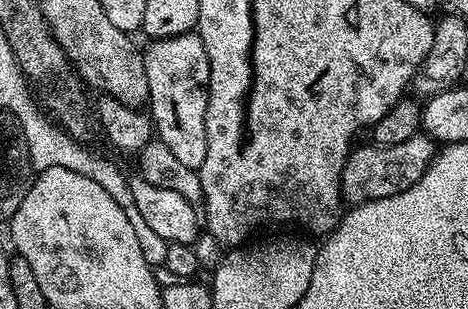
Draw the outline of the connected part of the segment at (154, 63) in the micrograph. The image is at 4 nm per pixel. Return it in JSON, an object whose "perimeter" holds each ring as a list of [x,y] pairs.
{"perimeter":[[[198,33],[152,39],[143,51],[143,64],[149,81],[149,114],[154,134],[184,163],[198,171],[205,161],[207,134],[207,90],[209,57]]]}

